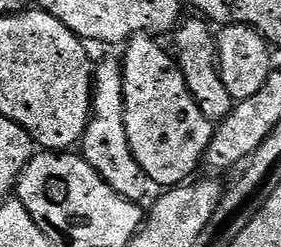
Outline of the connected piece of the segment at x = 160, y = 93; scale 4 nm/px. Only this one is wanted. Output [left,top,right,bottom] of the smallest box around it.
[122,37,214,189]

